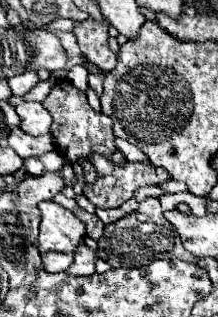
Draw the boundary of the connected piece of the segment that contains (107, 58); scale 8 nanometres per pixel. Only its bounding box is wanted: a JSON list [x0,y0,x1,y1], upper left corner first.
[74,17,117,71]

